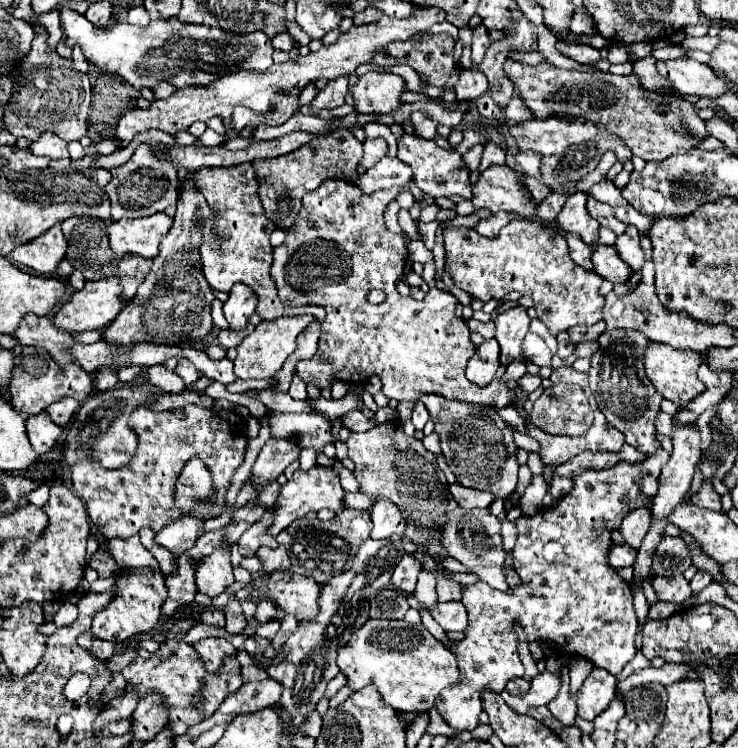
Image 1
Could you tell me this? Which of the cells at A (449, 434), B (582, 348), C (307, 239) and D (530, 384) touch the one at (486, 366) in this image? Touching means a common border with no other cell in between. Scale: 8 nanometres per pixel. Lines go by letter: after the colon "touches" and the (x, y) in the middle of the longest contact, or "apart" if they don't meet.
A: apart
B: apart
C: touches (472, 381)
D: apart

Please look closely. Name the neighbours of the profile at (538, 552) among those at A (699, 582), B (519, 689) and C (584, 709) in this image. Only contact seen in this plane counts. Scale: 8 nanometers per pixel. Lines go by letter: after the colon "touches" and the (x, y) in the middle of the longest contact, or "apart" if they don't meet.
A: apart
B: touches (512, 679)
C: touches (605, 670)

